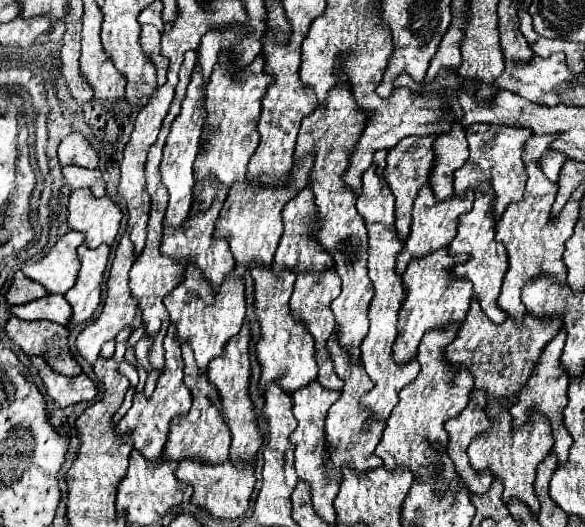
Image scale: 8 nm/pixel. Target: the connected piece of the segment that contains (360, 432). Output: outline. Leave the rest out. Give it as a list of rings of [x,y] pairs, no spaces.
[[[337,329],[333,331],[333,335],[327,341],[327,347],[333,355],[333,363],[335,363],[335,371],[339,373],[339,377],[345,381],[345,387],[341,391],[341,397],[333,403],[327,423],[325,423],[325,435],[327,435],[327,451],[329,451],[329,461],[327,461],[327,469],[329,469],[329,477],[337,477],[339,469],[343,463],[347,463],[349,467],[353,467],[355,471],[367,471],[367,469],[375,469],[381,467],[383,461],[375,455],[375,447],[381,441],[385,423],[373,423],[365,429],[367,421],[371,419],[371,413],[367,409],[361,409],[359,405],[359,397],[365,395],[369,389],[373,389],[373,381],[369,379],[369,375],[365,373],[361,363],[351,361],[349,353],[339,345],[339,333]]]

